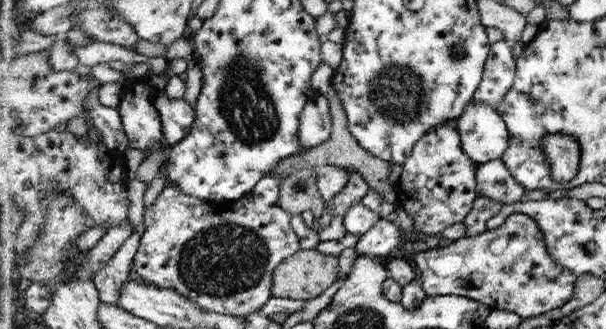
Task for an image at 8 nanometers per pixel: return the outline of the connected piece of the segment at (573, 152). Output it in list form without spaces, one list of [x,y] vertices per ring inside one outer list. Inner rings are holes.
[[[548,133],[542,137],[540,149],[550,163],[550,176],[554,182],[568,182],[576,176],[582,152],[574,135]]]

